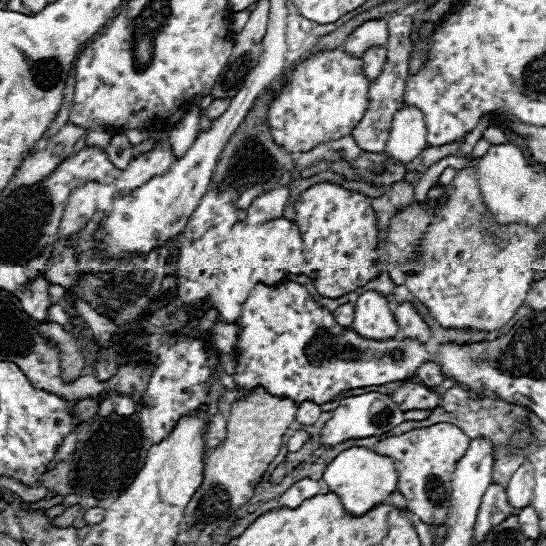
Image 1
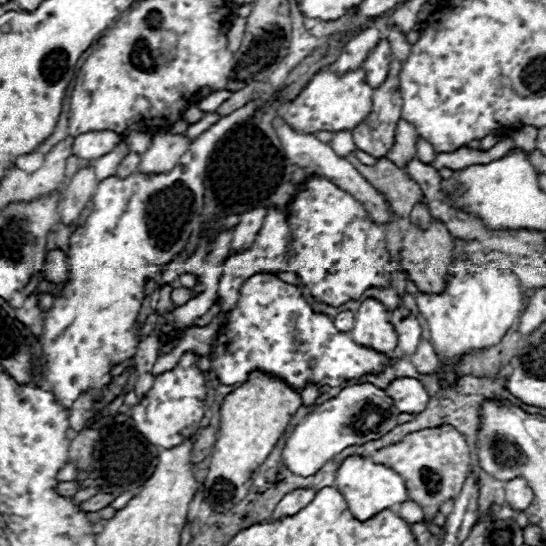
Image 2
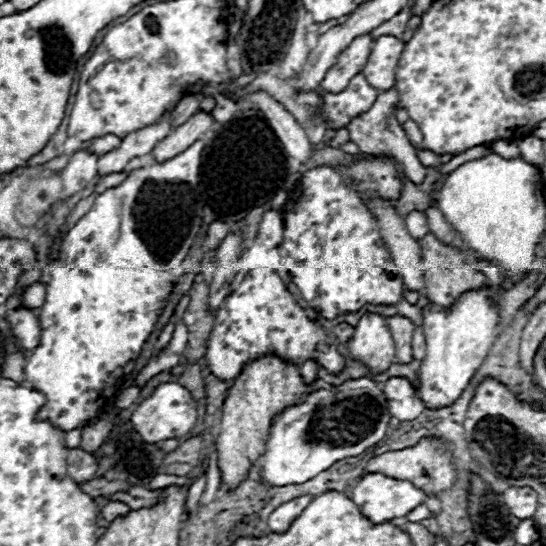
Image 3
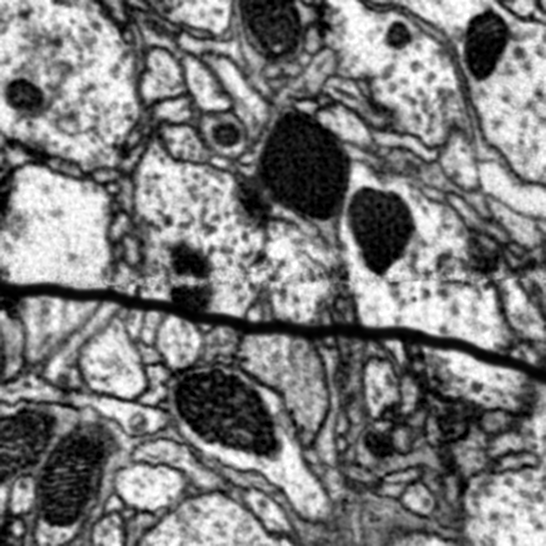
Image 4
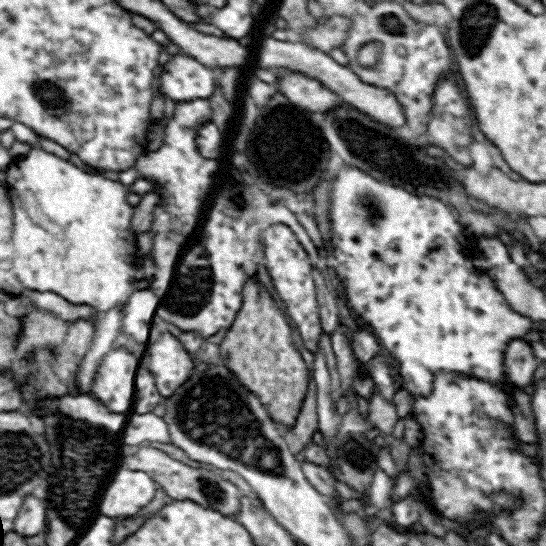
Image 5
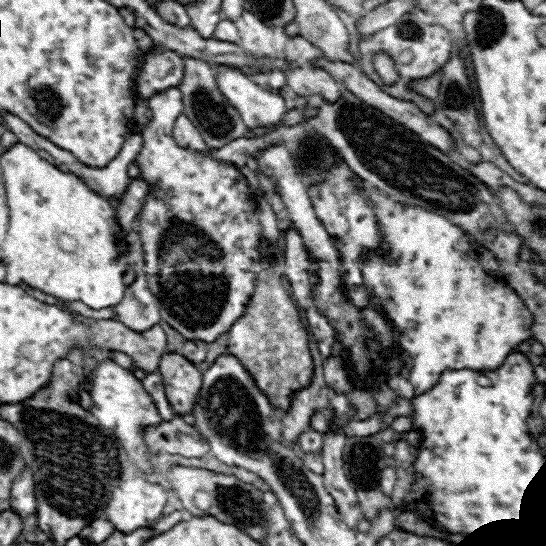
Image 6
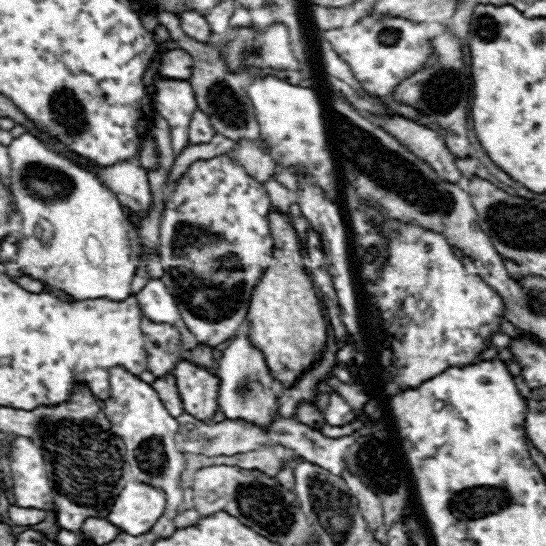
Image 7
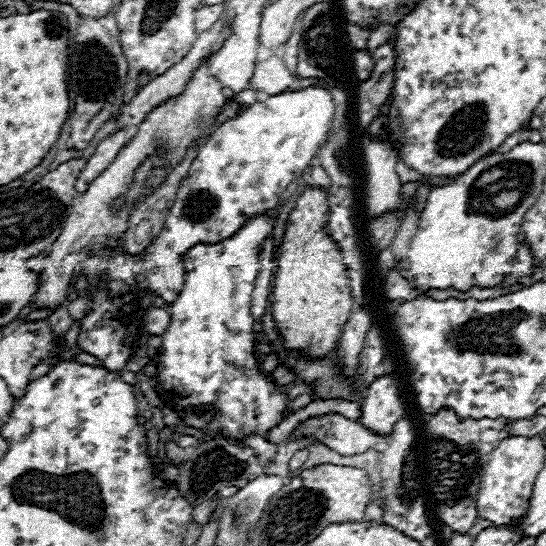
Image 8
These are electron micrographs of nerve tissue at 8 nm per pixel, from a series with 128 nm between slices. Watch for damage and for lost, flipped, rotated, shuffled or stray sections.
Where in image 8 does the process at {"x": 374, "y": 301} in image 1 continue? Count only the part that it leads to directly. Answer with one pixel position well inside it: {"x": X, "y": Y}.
{"x": 384, "y": 405}

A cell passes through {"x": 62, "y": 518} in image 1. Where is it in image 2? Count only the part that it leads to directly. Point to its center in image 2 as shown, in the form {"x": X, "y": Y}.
{"x": 103, "y": 500}

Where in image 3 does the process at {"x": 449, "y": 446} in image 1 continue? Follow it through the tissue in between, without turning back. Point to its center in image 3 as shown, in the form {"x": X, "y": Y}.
{"x": 429, "y": 465}

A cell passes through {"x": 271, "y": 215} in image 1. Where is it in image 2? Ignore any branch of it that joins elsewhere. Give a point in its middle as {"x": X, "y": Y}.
{"x": 245, "y": 232}

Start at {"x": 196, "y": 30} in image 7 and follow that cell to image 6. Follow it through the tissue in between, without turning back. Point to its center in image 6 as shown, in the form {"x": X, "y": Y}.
{"x": 171, "y": 11}

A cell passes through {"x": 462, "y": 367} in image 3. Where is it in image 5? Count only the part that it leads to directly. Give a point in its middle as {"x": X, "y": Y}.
{"x": 121, "y": 386}

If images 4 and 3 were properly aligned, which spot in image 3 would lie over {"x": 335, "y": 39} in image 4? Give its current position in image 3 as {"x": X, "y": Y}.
{"x": 209, "y": 32}

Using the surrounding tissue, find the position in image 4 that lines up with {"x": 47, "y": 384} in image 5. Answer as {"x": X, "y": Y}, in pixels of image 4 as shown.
{"x": 43, "y": 367}

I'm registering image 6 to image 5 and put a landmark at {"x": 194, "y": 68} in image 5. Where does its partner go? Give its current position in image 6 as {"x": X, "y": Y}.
{"x": 172, "y": 59}

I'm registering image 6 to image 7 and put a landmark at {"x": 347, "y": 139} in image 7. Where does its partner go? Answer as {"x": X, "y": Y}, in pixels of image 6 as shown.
{"x": 370, "y": 133}

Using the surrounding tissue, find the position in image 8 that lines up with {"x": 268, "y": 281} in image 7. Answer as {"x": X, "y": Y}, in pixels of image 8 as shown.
{"x": 324, "y": 281}

